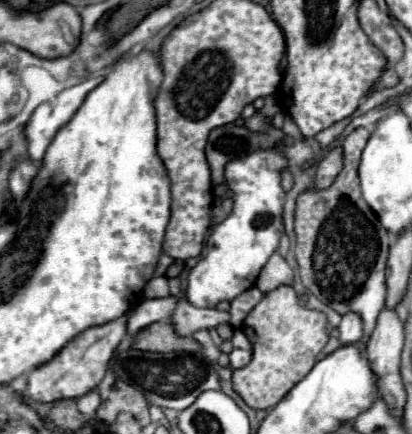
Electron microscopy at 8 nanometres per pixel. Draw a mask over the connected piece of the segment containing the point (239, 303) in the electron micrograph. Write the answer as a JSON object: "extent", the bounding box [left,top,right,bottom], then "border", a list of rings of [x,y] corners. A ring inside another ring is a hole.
{"extent":[230,287,264,329],"border":[[[252,287],[252,289],[244,291],[242,295],[238,295],[238,297],[230,303],[230,325],[236,327],[236,329],[240,329],[242,323],[244,323],[244,319],[246,319],[246,315],[254,309],[254,305],[256,305],[262,297],[264,297],[264,293],[262,293],[260,289],[256,289],[256,287]]]}

